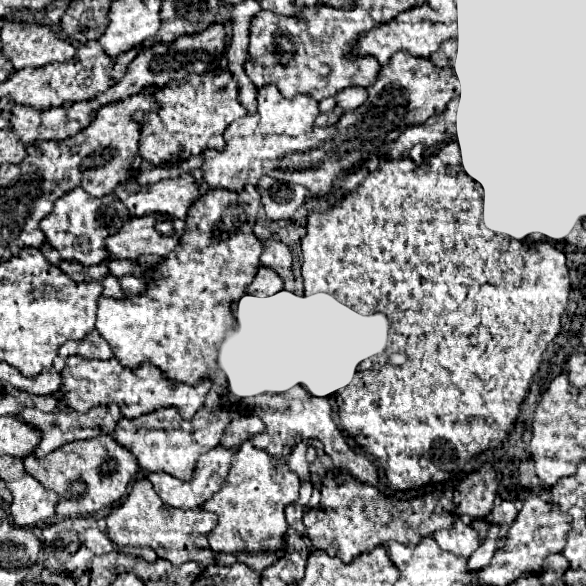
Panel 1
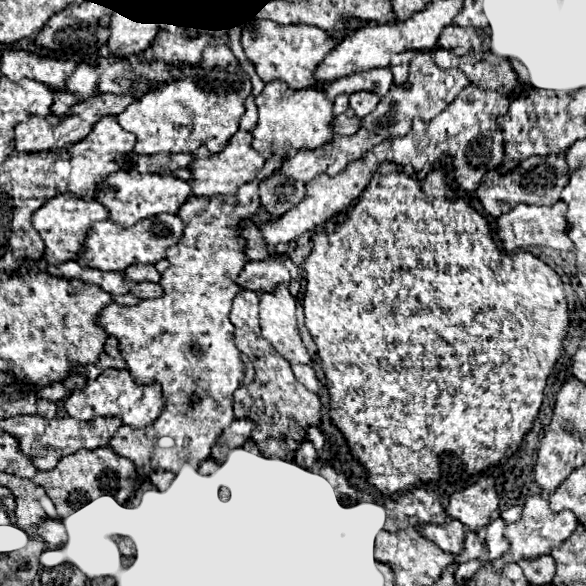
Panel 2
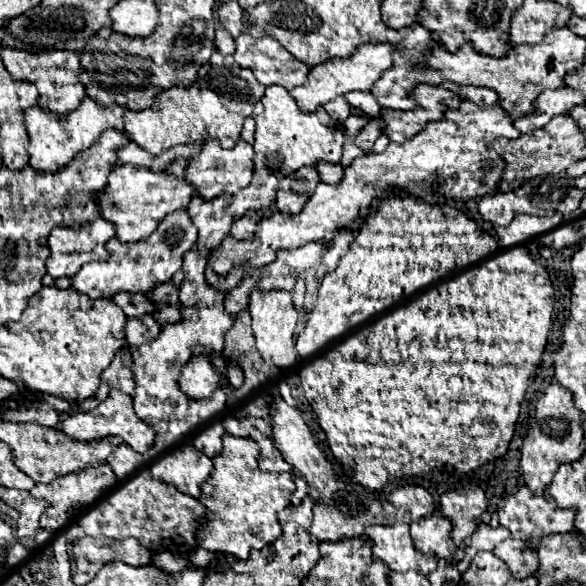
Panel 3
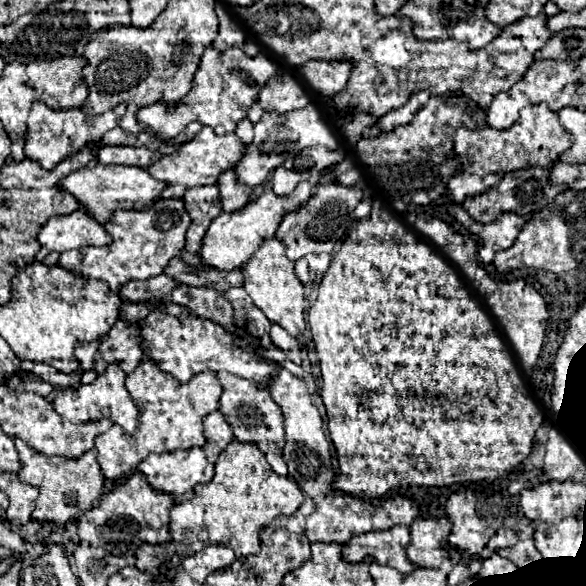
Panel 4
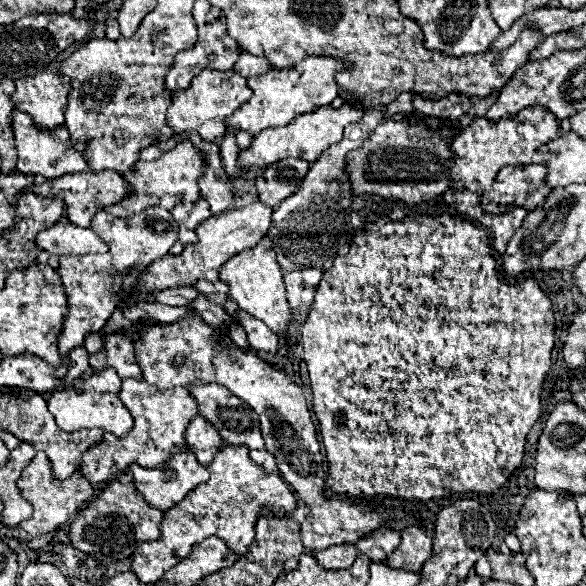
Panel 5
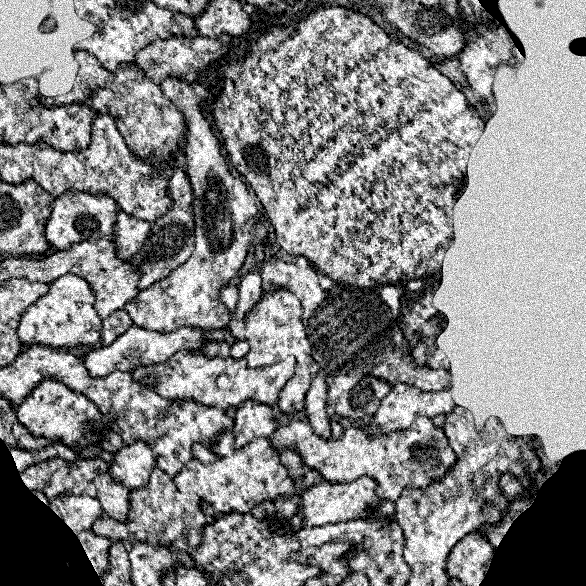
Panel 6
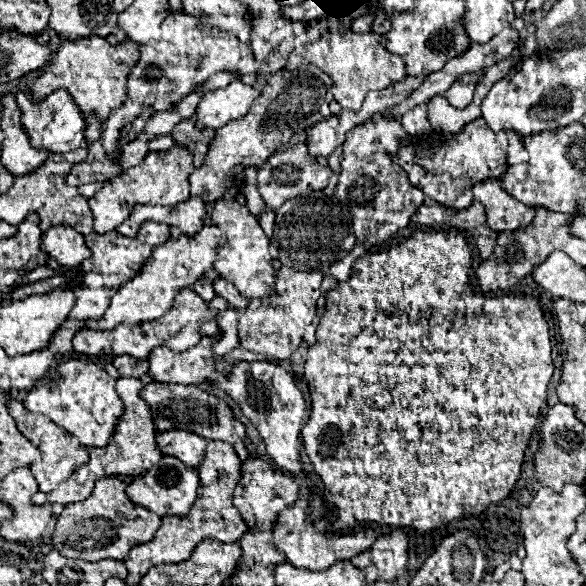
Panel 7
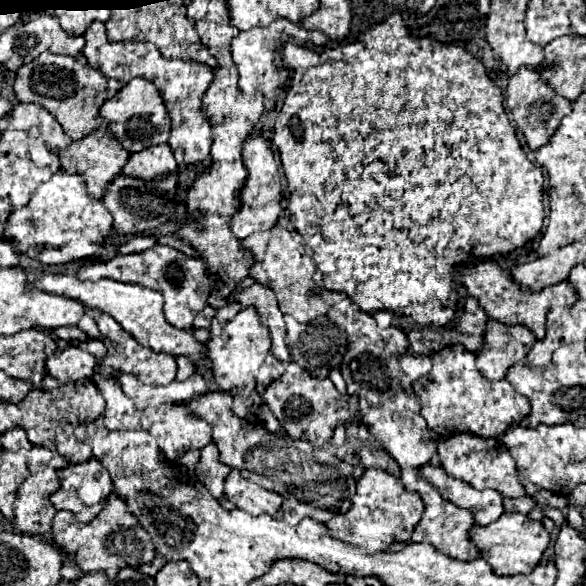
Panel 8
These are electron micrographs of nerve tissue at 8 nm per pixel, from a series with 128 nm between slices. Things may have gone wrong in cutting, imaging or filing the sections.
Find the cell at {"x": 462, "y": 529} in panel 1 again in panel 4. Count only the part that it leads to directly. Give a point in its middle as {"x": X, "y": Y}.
{"x": 427, "y": 550}

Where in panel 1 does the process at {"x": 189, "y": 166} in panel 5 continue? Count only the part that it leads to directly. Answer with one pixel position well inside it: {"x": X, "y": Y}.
{"x": 409, "y": 90}

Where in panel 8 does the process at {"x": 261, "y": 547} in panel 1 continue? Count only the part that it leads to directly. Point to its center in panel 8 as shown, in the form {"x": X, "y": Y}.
{"x": 182, "y": 84}

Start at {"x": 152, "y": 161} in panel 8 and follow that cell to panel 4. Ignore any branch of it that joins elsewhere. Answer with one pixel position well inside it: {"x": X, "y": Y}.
{"x": 219, "y": 436}

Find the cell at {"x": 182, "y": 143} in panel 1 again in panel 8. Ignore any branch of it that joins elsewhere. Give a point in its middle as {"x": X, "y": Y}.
{"x": 255, "y": 498}

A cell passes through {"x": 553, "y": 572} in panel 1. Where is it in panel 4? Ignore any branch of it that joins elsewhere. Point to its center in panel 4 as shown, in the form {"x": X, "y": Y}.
{"x": 524, "y": 556}

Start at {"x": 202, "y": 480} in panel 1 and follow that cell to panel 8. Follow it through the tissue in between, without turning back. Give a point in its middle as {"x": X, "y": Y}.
{"x": 138, "y": 117}

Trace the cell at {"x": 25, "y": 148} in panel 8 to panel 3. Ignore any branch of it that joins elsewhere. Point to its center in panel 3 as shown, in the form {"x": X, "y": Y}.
{"x": 44, "y": 453}

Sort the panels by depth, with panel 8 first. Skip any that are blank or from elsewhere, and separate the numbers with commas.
8, 7, 6, 5, 4, 3, 2, 1

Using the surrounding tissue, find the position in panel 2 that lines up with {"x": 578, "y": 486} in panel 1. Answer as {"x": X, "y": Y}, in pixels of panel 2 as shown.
{"x": 582, "y": 487}

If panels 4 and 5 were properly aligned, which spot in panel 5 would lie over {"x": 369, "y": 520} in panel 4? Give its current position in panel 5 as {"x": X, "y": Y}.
{"x": 364, "y": 523}

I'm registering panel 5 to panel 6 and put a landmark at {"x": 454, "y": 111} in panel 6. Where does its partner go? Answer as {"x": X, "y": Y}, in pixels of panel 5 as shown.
{"x": 532, "y": 353}

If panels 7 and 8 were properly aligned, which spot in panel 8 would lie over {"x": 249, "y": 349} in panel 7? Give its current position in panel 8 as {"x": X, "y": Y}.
{"x": 238, "y": 251}

